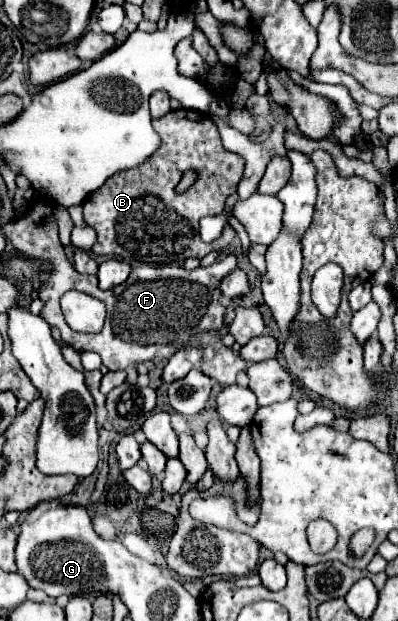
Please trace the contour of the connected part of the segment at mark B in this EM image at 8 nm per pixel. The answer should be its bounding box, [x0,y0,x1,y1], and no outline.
[84,110,244,266]

